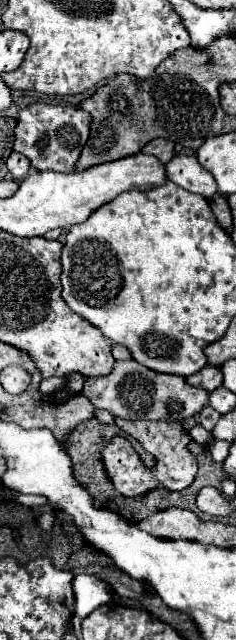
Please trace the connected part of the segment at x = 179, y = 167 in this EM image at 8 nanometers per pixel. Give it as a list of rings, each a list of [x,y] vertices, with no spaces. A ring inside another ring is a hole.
[[[176,154],[166,164],[166,170],[168,170],[168,180],[172,180],[174,184],[182,186],[188,192],[200,194],[204,198],[210,198],[218,192],[214,176],[196,160],[196,156]]]

